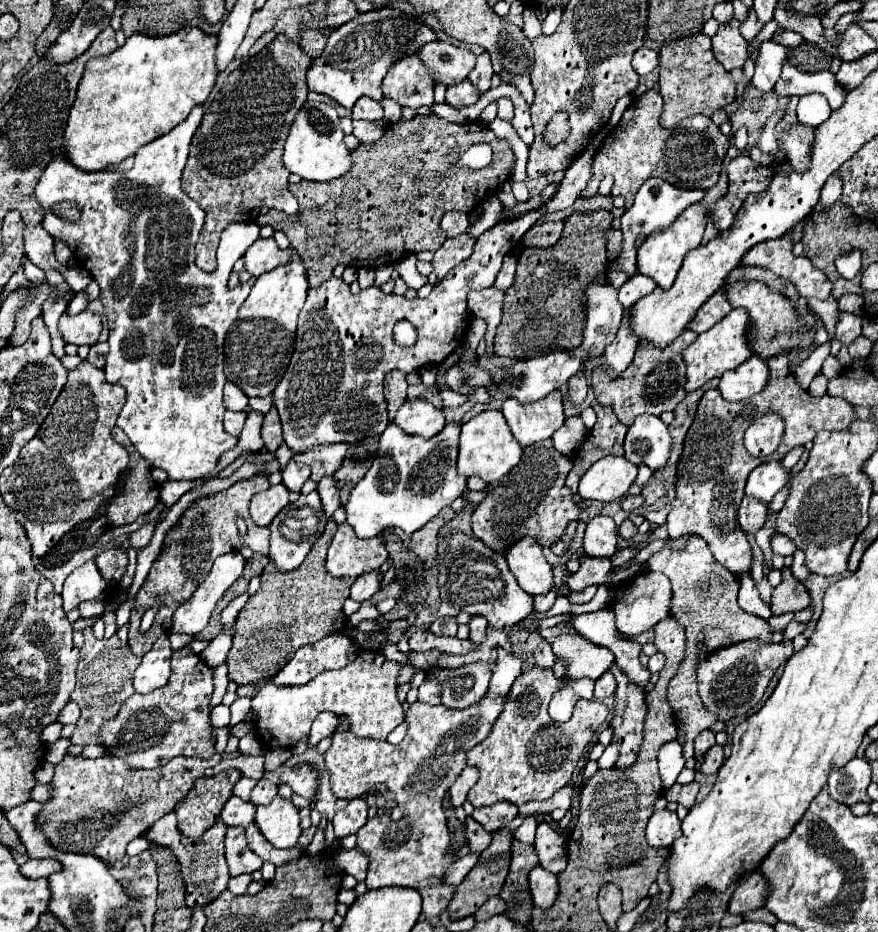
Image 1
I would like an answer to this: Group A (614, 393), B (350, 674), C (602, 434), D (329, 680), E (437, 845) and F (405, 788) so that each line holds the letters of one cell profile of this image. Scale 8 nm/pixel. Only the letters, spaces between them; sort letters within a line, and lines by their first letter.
A
B D
C
E F

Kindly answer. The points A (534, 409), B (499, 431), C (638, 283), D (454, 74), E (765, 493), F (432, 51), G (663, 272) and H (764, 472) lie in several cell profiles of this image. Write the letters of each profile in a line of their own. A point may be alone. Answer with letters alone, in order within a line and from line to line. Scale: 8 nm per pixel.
A
B
C
D F
E H
G

